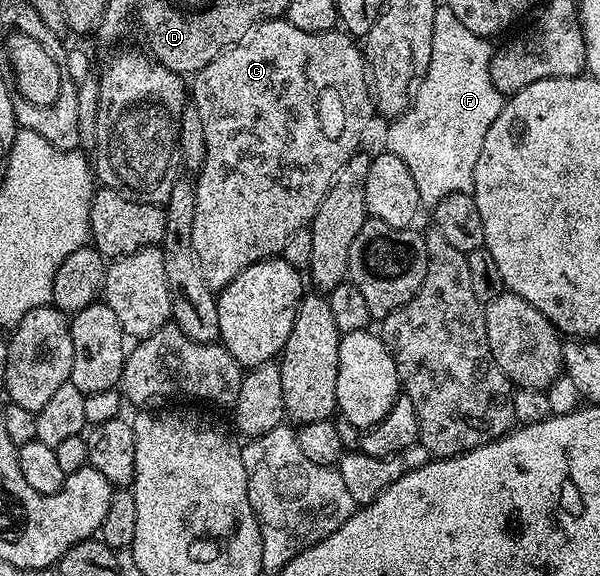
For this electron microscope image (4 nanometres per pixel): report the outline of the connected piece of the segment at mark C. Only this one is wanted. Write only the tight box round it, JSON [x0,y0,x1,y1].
[192,17,376,293]

